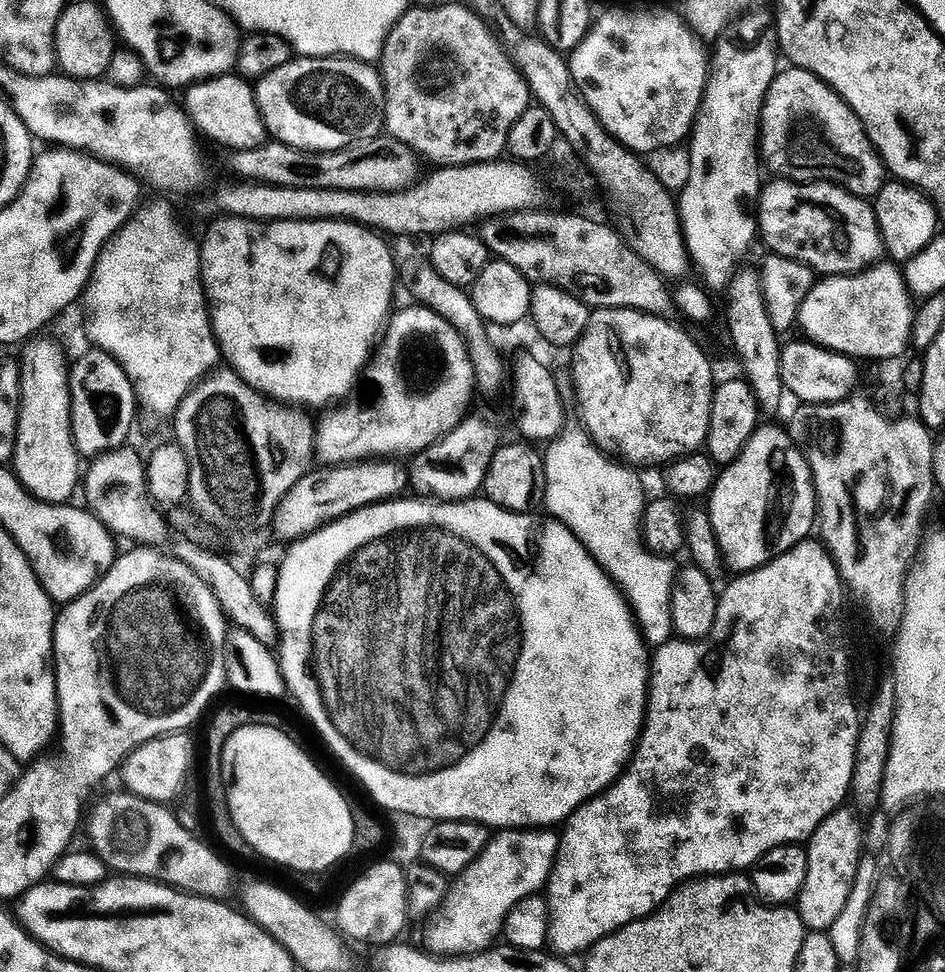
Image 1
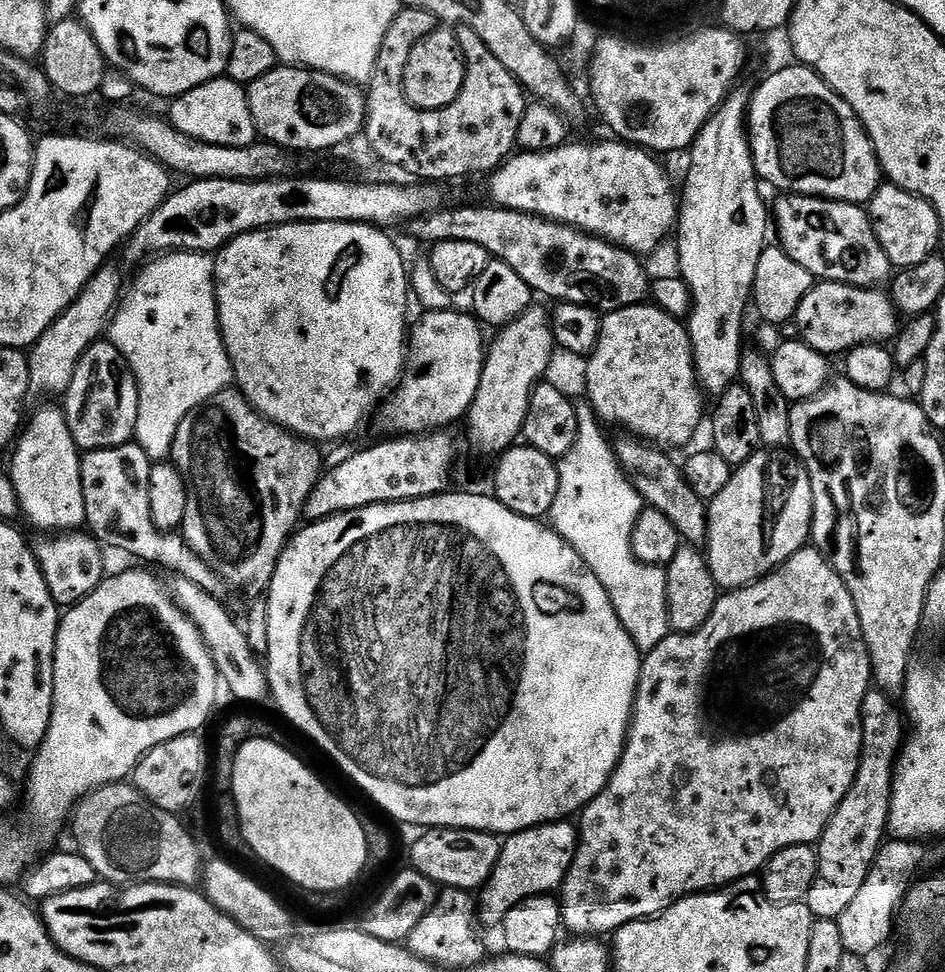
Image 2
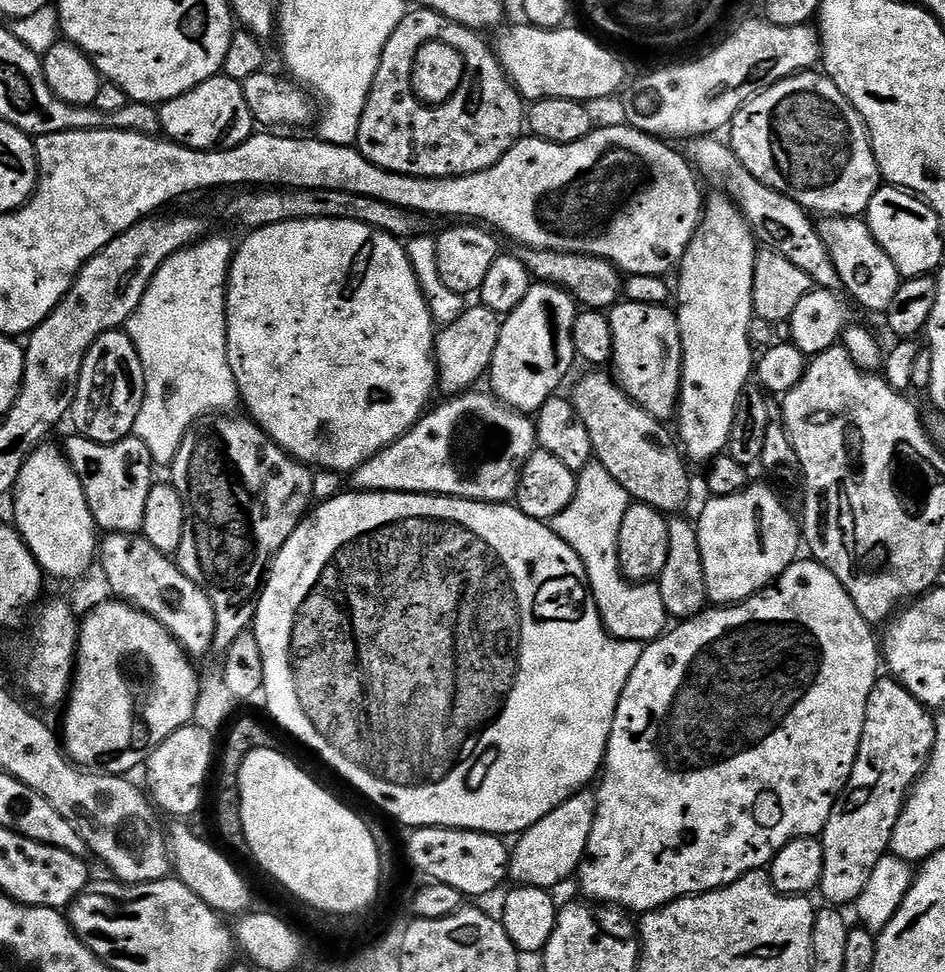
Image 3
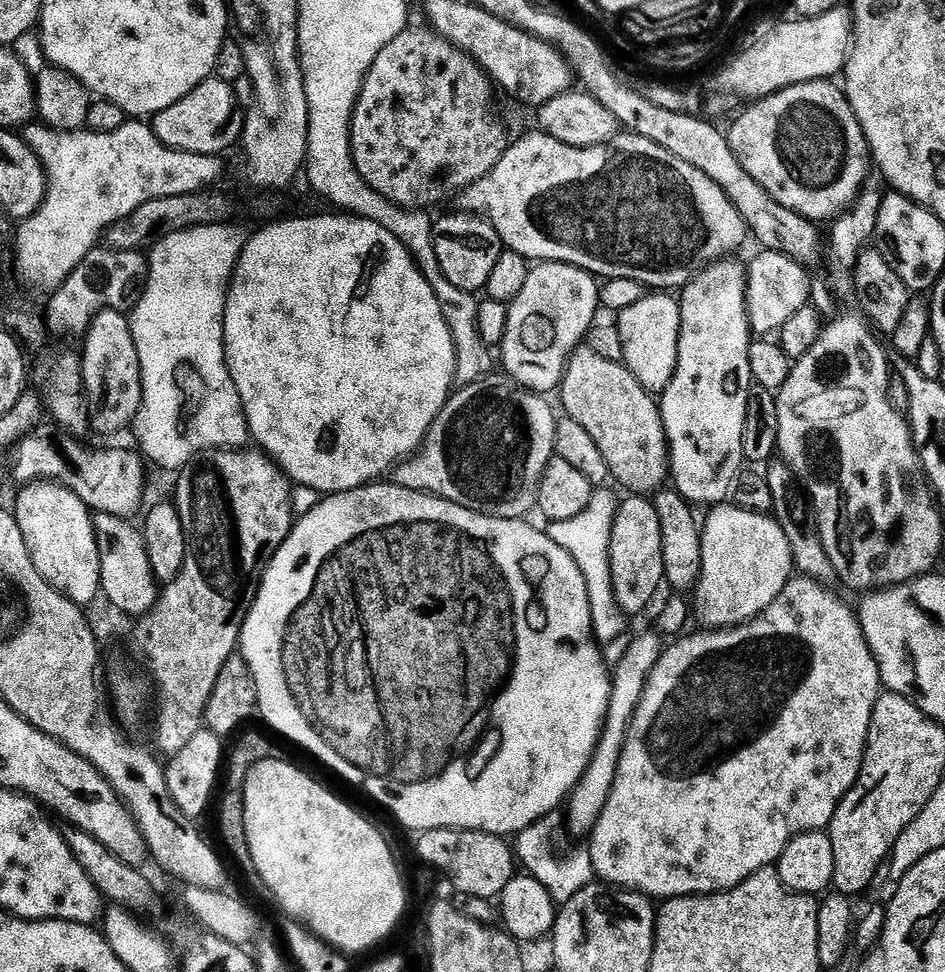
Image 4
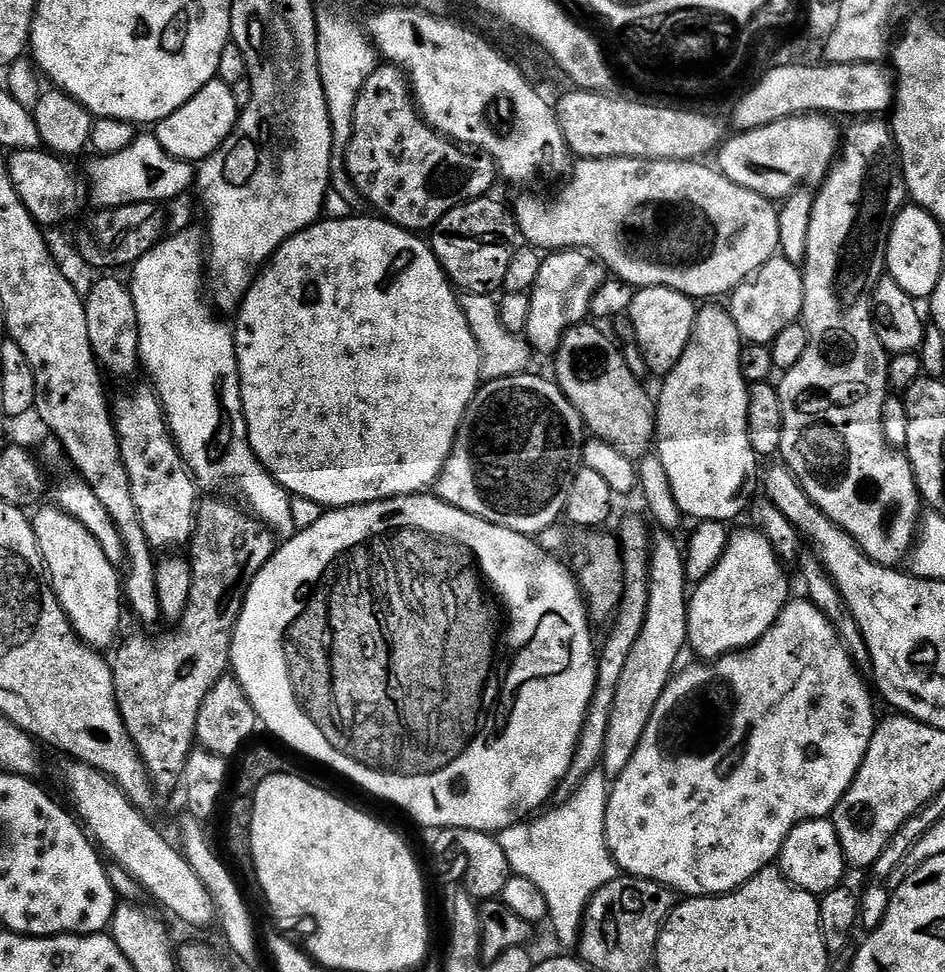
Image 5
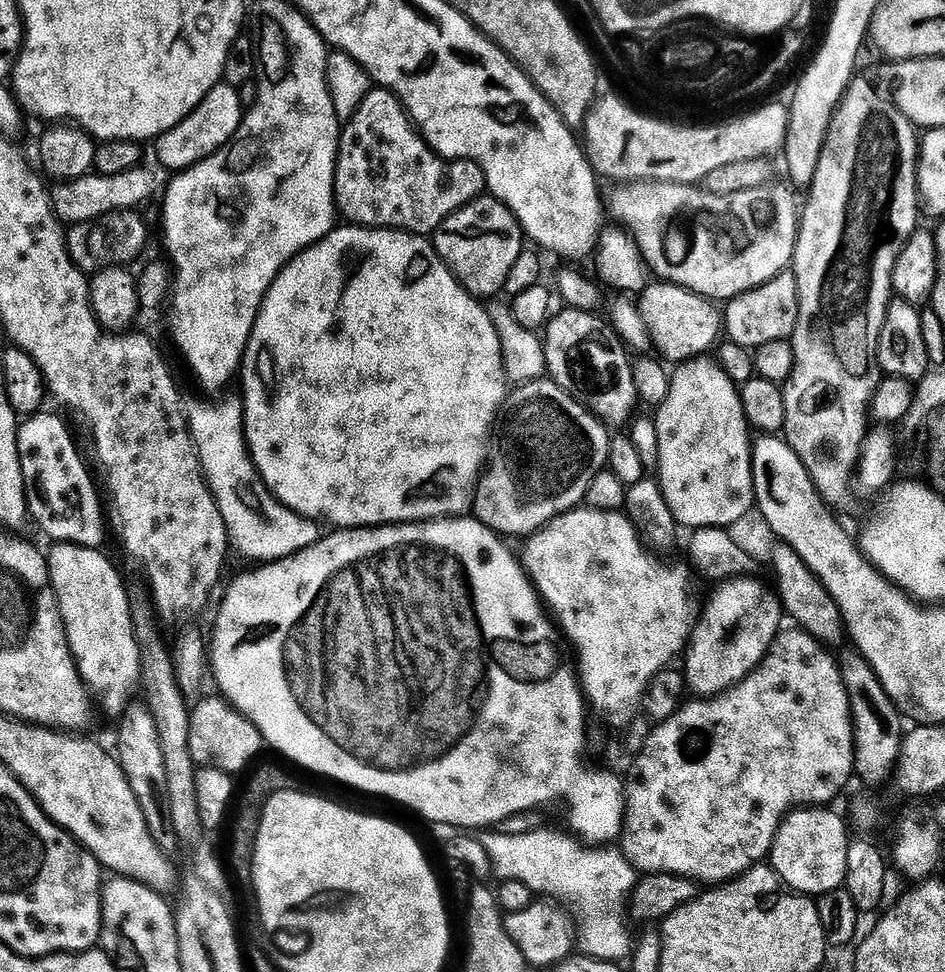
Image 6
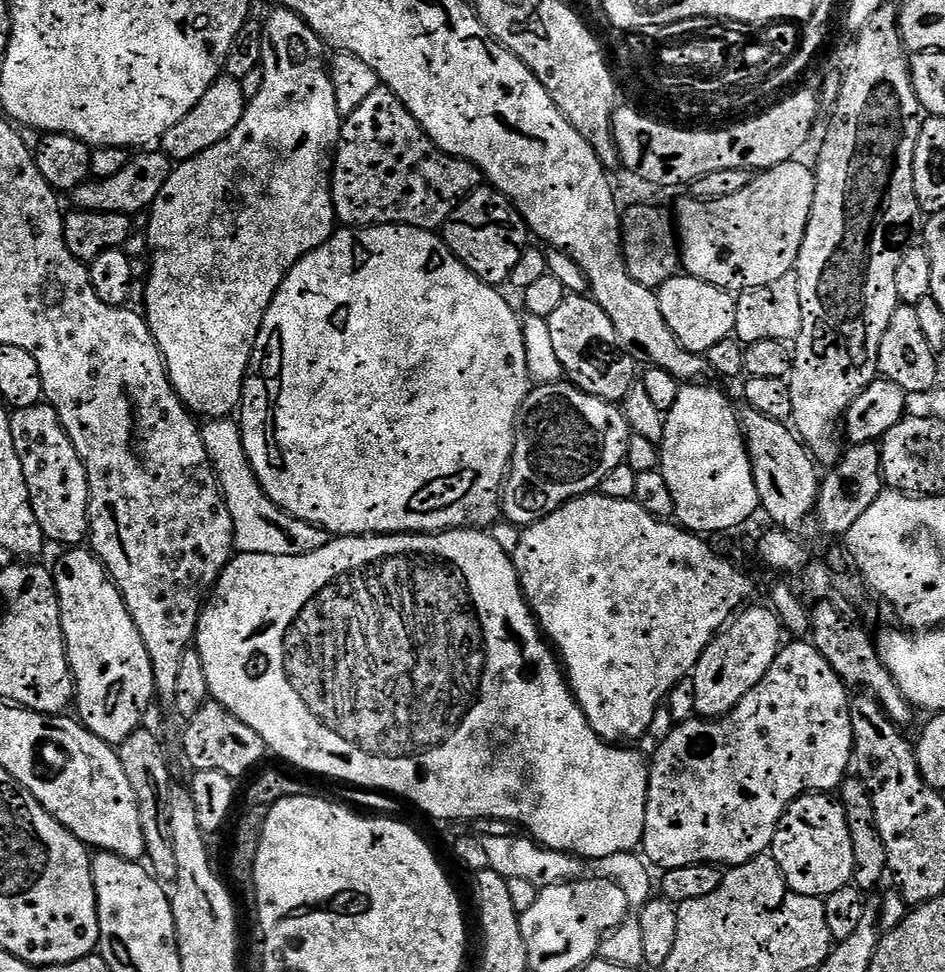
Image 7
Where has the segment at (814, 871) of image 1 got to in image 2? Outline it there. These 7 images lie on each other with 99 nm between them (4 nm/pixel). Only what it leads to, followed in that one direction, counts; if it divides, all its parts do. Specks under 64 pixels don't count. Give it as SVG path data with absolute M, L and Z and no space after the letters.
M870 690L864 696L864 750L860 769L856 771L856 780L850 790L836 807L836 813L828 819L816 848L818 874L806 901L816 920L839 919L857 897L885 843L892 797L892 773L906 743L906 720L901 709L892 705L892 700L889 693L879 690Z

